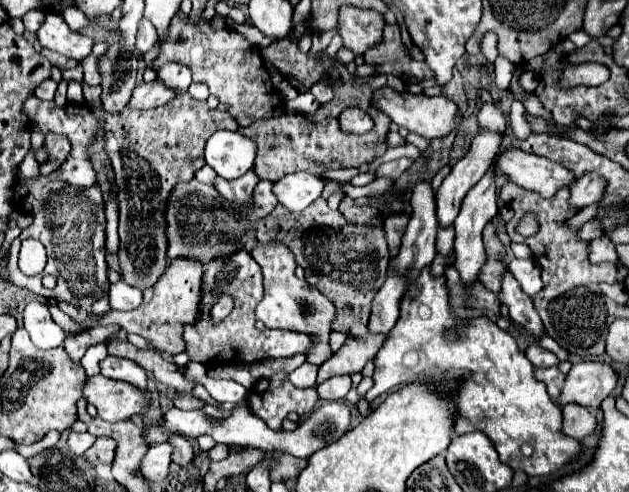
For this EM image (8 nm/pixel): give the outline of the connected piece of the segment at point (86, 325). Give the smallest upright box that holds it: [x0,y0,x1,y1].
[75,258,205,354]

